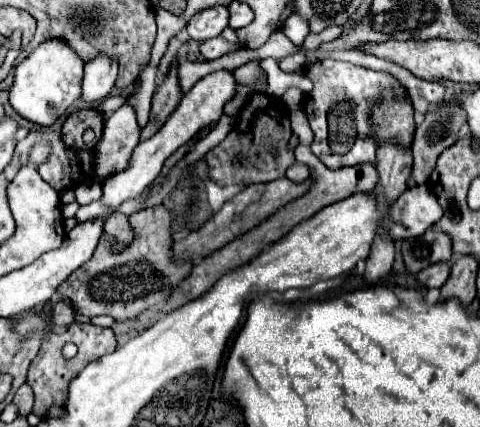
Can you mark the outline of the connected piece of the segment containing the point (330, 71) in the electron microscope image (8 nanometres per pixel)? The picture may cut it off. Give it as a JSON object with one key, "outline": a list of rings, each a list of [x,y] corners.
{"outline":[[[324,59],[314,65],[308,65],[304,73],[312,79],[314,89],[304,95],[302,109],[308,115],[310,127],[314,131],[314,141],[310,145],[312,153],[328,167],[352,167],[358,163],[376,161],[376,143],[370,133],[370,107],[382,87],[394,87],[398,93],[402,91],[396,77],[384,71],[372,71],[360,65],[352,65],[346,61],[332,61]]]}

